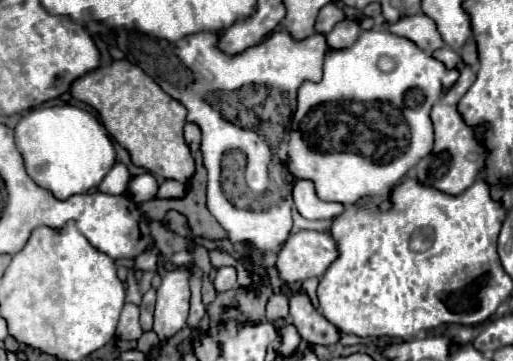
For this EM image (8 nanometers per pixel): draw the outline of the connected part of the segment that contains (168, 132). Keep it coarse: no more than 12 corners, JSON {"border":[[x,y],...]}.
{"border":[[114,60],[74,80],[136,166],[194,174],[186,108]]}

